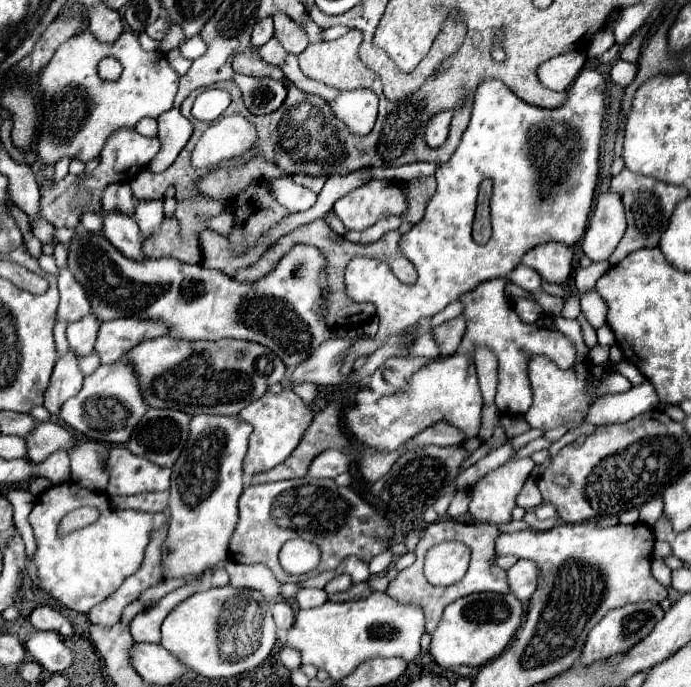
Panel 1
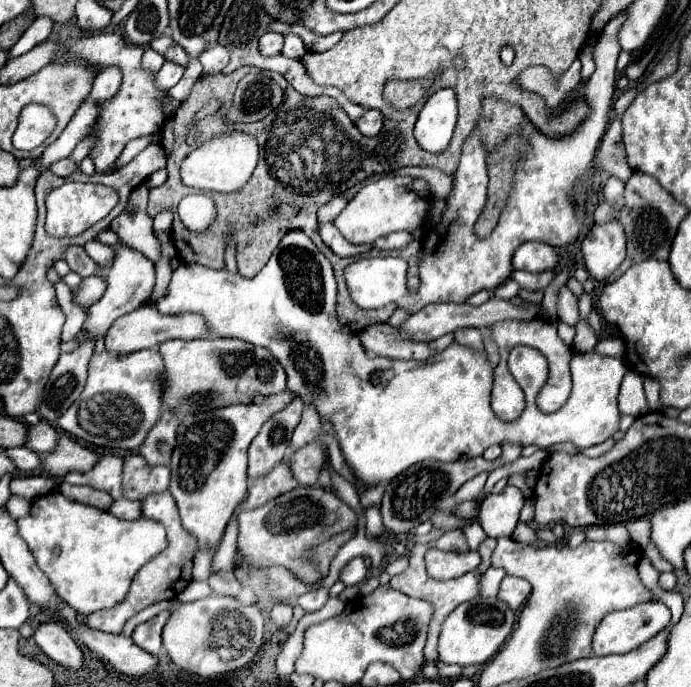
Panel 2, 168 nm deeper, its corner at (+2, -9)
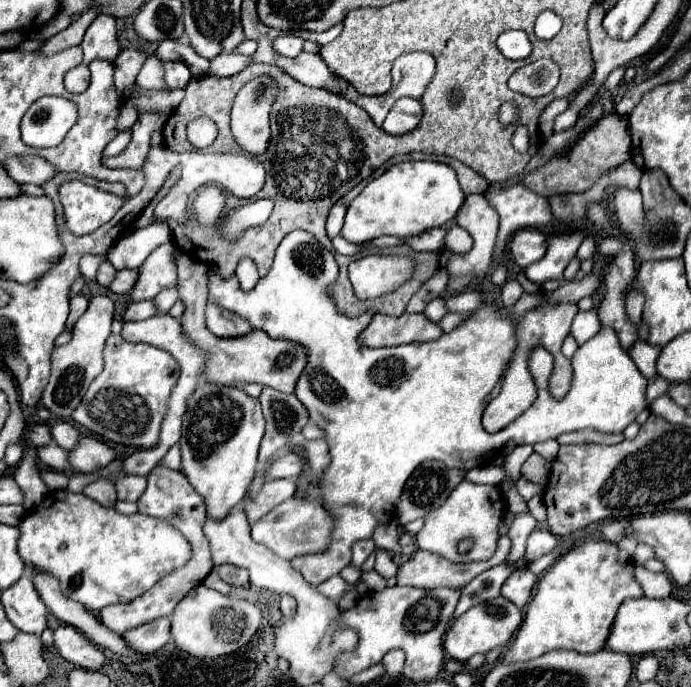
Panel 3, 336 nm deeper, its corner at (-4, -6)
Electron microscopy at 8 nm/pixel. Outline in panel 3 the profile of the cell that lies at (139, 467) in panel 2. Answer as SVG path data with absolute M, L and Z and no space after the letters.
M174 445L174 447L162 457L162 461L160 461L158 465L160 465L160 467L166 467L166 469L178 471L178 469L180 469L180 447Z

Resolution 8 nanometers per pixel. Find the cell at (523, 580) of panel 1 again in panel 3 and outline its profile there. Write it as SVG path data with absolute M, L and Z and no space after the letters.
M518 569L502 585L502 595L522 609L532 595L534 583L536 583L536 575L530 569Z

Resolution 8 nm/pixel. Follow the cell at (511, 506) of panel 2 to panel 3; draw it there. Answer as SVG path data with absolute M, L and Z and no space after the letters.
M520 477L520 479L516 481L516 489L518 489L518 493L522 495L524 501L532 499L532 497L538 493L538 487L534 487L534 483L530 483L530 481L524 479L524 477Z

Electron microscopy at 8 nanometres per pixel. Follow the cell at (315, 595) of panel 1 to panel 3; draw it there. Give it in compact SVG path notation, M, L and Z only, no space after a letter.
M336 575L336 577L330 577L328 581L324 581L322 585L318 585L316 589L318 589L324 597L328 597L328 599L338 599L338 597L344 593L346 587L348 587L346 581L344 581L340 575Z

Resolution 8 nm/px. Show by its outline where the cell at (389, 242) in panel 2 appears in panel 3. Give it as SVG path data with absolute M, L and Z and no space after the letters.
M438 227L438 229L428 229L420 235L406 237L402 241L410 245L414 251L438 251L438 249L444 249L444 235L446 235L446 229Z

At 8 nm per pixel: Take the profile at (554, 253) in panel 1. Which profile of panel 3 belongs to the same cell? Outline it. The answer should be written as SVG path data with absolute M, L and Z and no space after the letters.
M522 229L518 231L512 239L510 239L510 245L508 245L508 251L510 255L514 257L514 261L526 269L528 265L540 261L544 255L546 255L546 235L536 231L536 229Z

